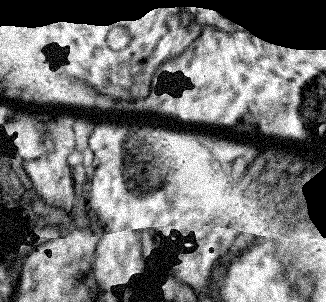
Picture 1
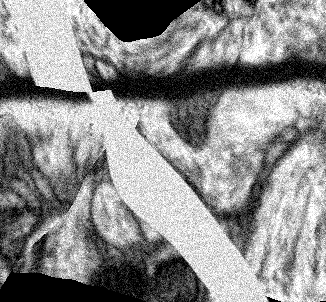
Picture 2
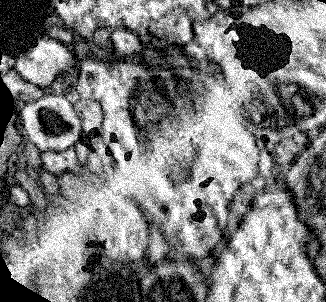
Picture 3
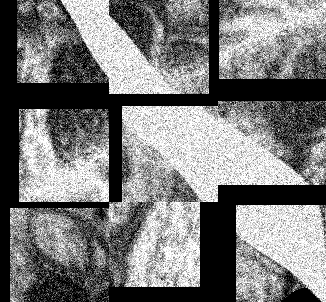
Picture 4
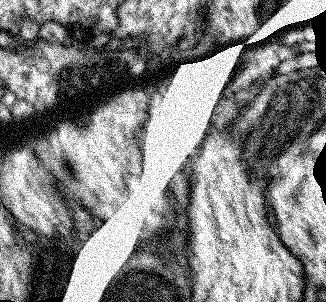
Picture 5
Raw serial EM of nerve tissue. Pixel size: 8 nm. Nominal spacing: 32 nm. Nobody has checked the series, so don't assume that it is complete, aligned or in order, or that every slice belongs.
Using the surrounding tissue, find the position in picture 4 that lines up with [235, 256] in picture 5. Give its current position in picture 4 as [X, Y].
[169, 249]

